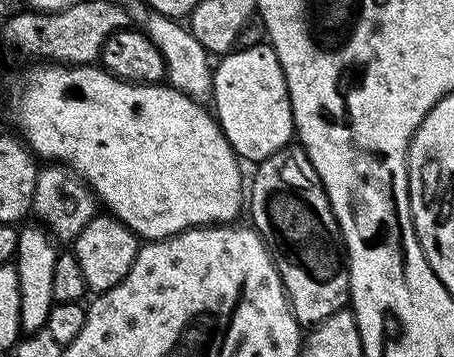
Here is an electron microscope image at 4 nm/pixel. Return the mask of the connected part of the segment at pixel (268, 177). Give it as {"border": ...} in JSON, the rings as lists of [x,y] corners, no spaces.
{"border":[[[297,142],[287,144],[286,147],[276,150],[276,154],[272,154],[268,158],[257,161],[255,168],[258,169],[254,172],[254,181],[252,181],[251,184],[249,181],[248,184],[248,212],[250,208],[250,216],[254,219],[254,221],[252,221],[252,227],[254,231],[261,236],[263,242],[266,244],[266,248],[270,251],[270,257],[274,259],[274,265],[282,279],[286,297],[290,300],[292,314],[298,319],[299,325],[313,326],[320,323],[321,320],[327,320],[332,314],[343,311],[350,303],[350,270],[346,258],[346,246],[342,242],[342,231],[338,225],[338,219],[332,210],[332,206],[328,202],[328,194],[324,190],[324,186],[320,182],[320,178],[312,166],[308,154],[302,149],[301,144]]]}

